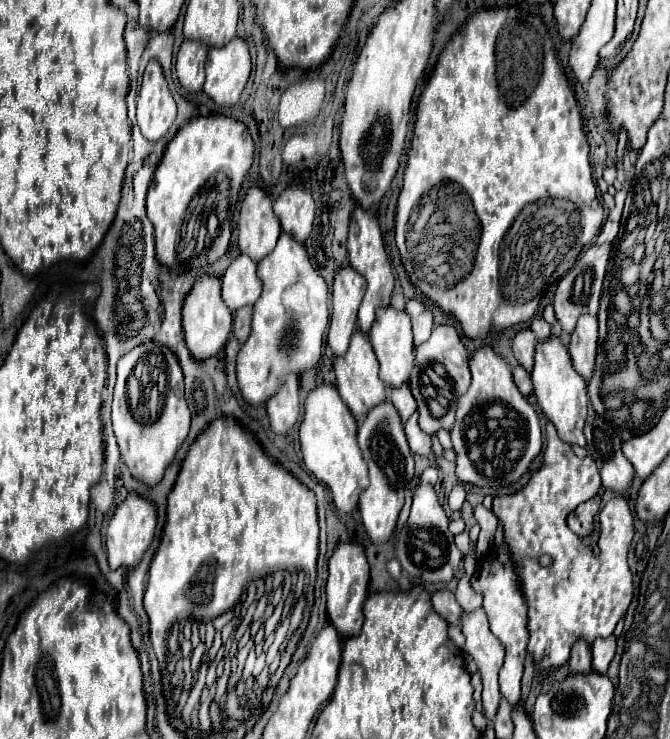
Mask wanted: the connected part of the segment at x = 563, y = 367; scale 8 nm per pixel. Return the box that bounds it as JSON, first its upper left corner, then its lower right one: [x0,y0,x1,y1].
[532,336,588,446]

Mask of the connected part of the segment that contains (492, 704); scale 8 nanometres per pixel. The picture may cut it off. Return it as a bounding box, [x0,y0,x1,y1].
[460,608,504,720]

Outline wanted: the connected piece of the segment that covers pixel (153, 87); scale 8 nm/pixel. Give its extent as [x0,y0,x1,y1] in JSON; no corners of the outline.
[138,60,176,142]

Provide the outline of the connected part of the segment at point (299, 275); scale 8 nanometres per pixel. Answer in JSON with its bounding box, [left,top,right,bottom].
[236,234,328,406]

